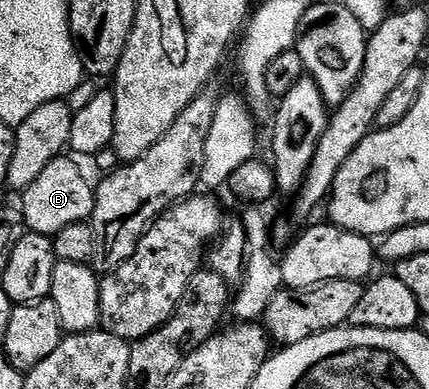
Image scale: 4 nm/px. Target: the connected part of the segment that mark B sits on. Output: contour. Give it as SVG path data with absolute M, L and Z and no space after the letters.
M61 156L46 164L46 169L30 188L23 191L22 209L24 211L25 227L33 234L55 236L69 224L78 224L91 219L96 203L96 191L93 183L88 183L86 175L80 171L80 166L68 156Z

